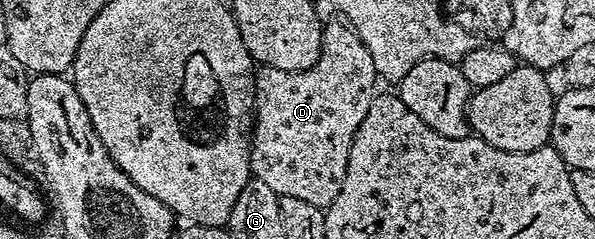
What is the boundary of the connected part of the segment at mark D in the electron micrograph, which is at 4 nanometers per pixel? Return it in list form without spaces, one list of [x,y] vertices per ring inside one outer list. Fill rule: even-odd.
[[[328,21],[323,27],[321,56],[308,70],[255,70],[255,108],[251,128],[251,173],[261,184],[273,188],[280,198],[297,196],[308,204],[326,208],[337,200],[337,192],[345,184],[345,168],[349,168],[349,148],[353,136],[369,112],[369,104],[377,93],[377,75],[369,48],[361,44],[359,33],[342,21]]]

